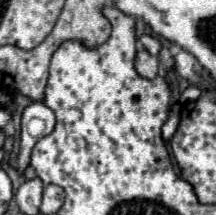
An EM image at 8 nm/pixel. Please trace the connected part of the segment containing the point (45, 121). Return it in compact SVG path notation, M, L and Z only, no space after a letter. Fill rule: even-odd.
M30 103L24 109L22 115L22 135L20 135L20 155L18 155L18 173L24 175L24 169L30 165L30 151L36 145L36 141L44 135L52 133L52 127L56 127L56 117L52 115L52 109L44 103Z

